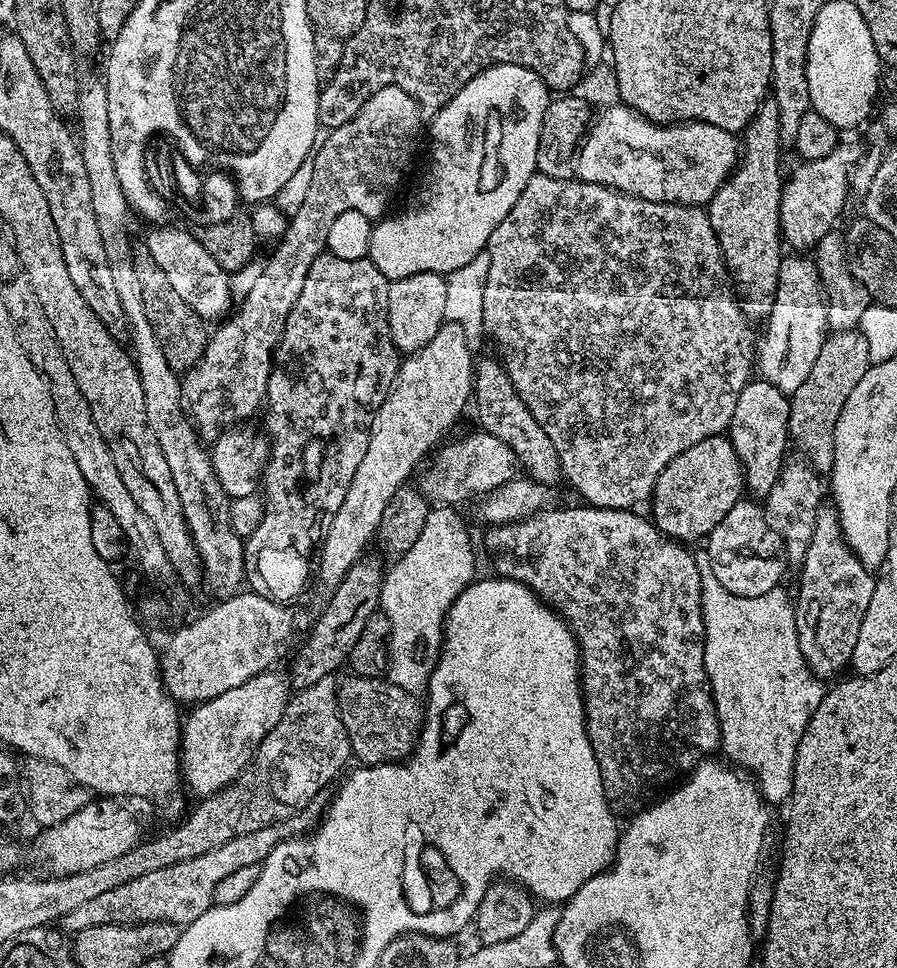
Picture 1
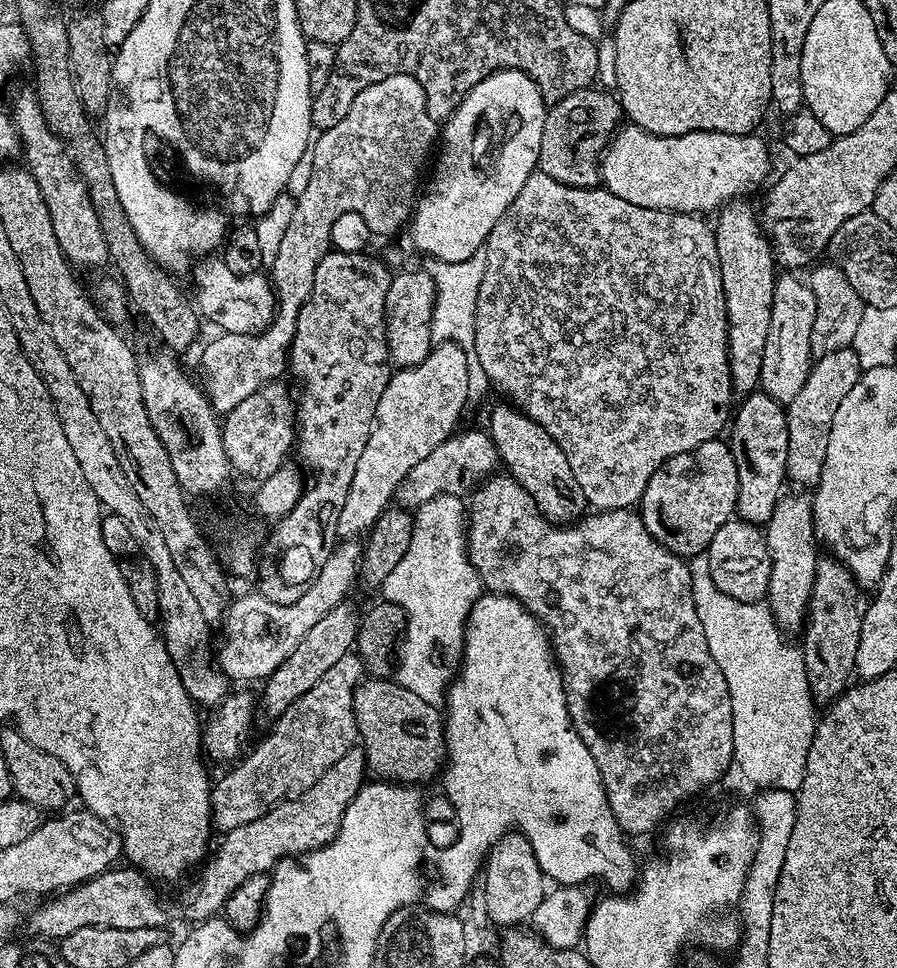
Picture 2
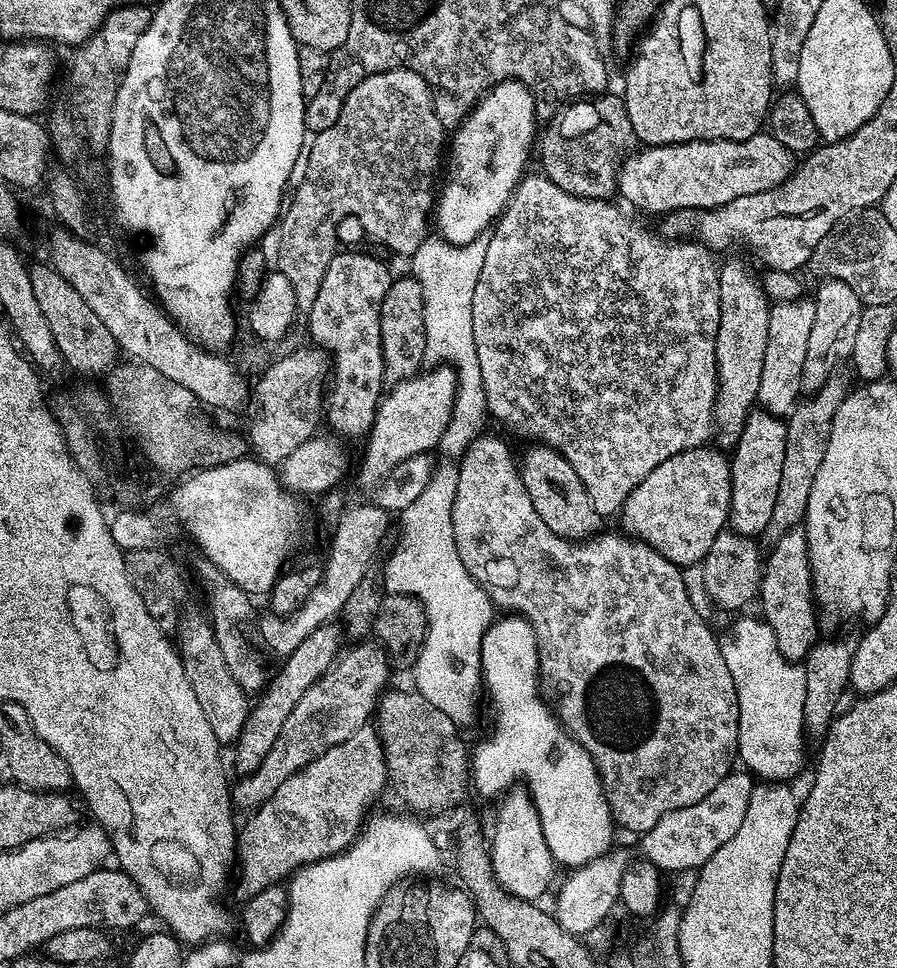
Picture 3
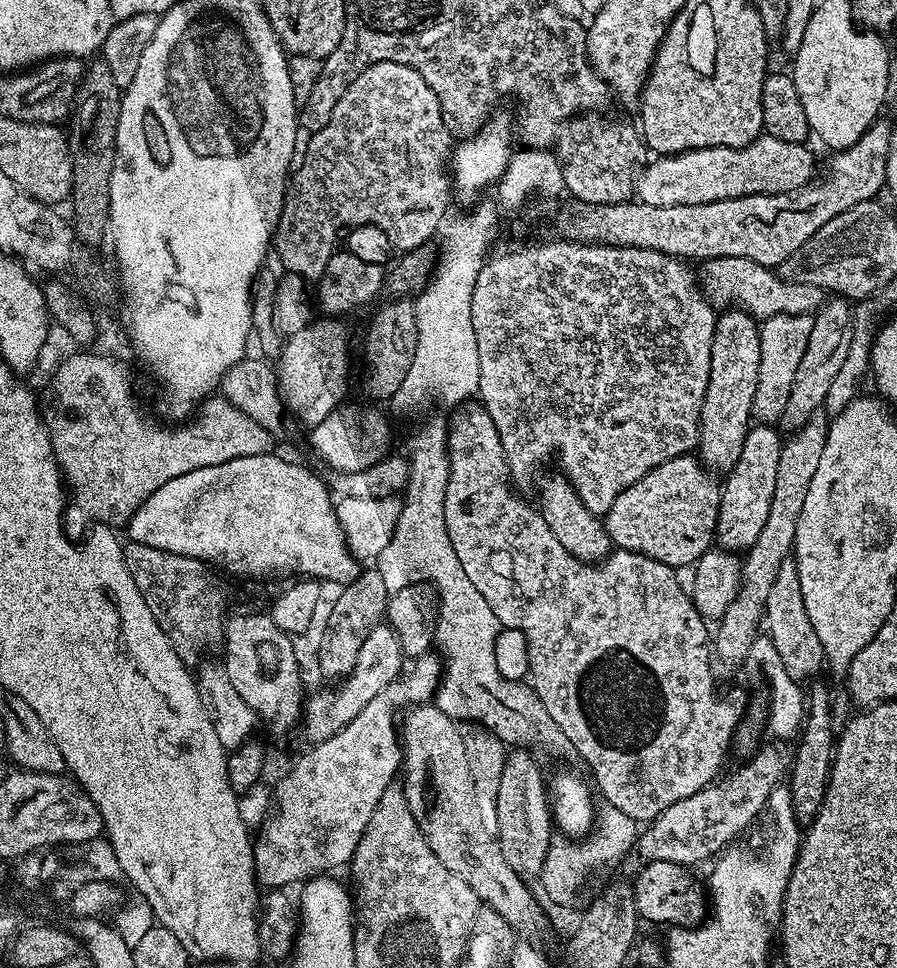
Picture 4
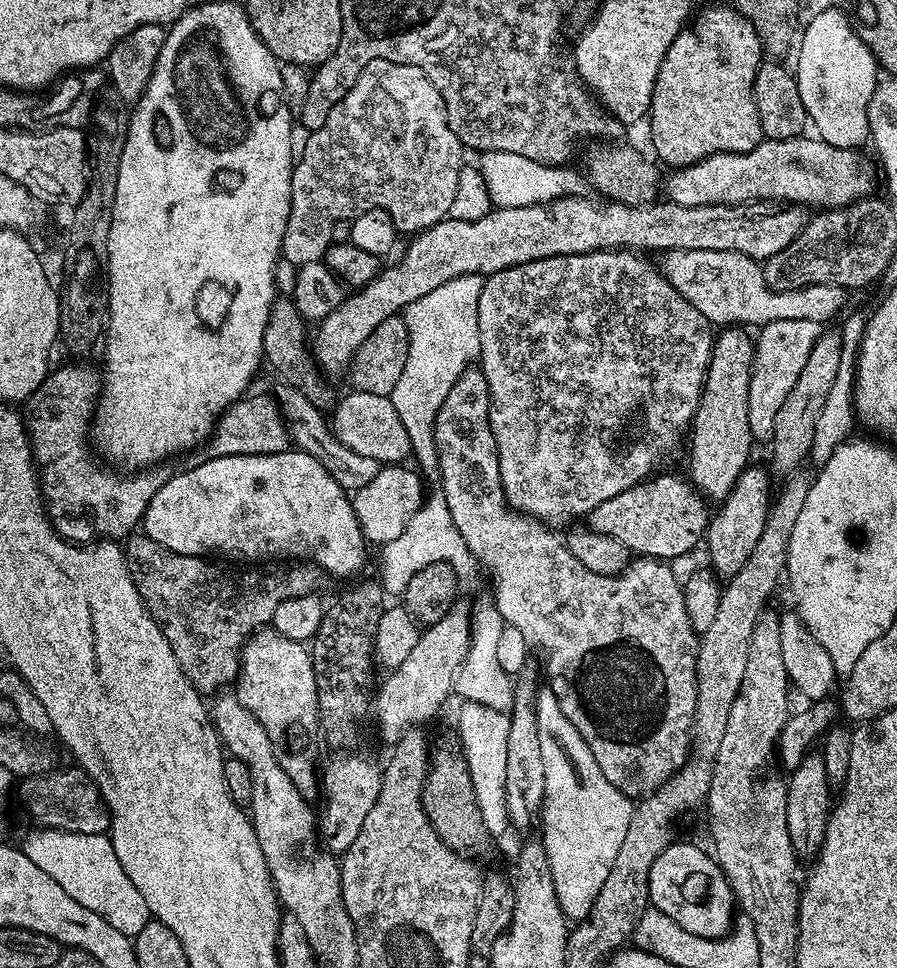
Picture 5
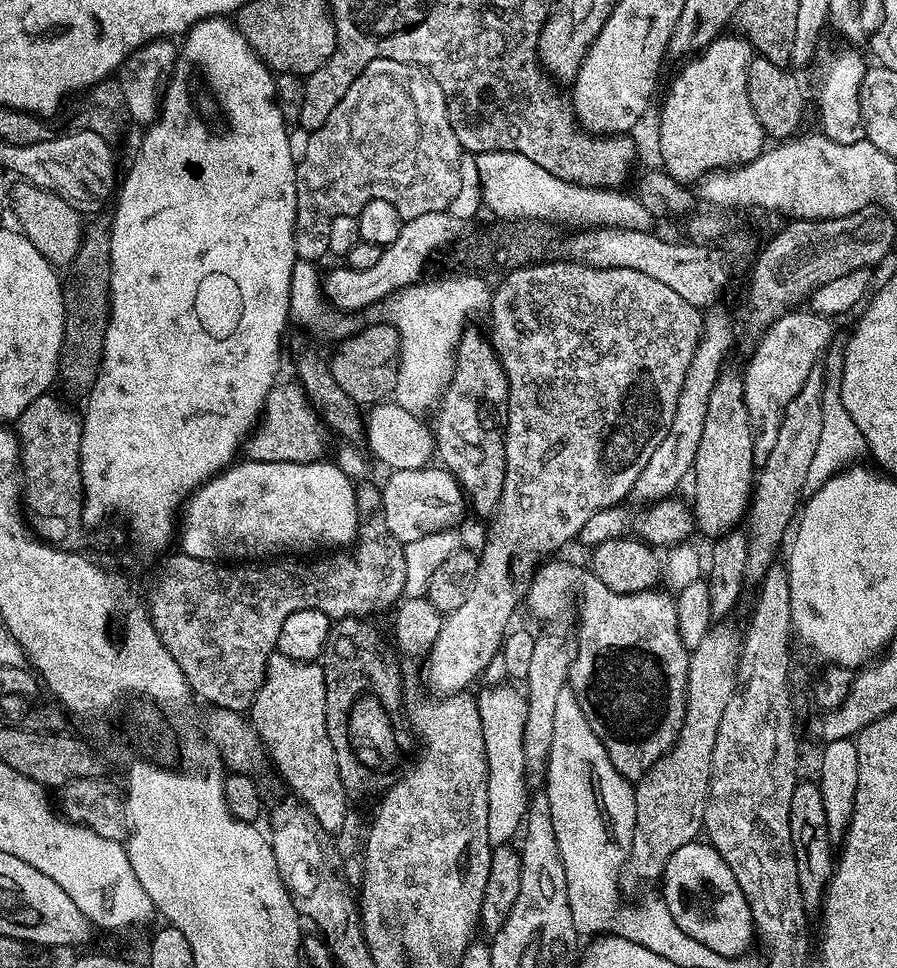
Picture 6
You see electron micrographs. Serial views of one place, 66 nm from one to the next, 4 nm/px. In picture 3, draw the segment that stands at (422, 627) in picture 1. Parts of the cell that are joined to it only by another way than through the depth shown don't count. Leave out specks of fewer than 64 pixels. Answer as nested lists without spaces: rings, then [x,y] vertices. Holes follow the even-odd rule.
[[[444,468],[441,472],[439,469],[426,482],[426,490],[422,490],[422,494],[418,494],[418,498],[414,498],[414,502],[410,502],[410,506],[399,513],[400,537],[397,538],[388,561],[382,564],[382,583],[385,593],[397,598],[418,600],[424,607],[424,640],[411,665],[412,680],[416,683],[413,685],[415,691],[426,698],[426,702],[442,710],[442,714],[446,714],[446,718],[450,718],[457,726],[462,726],[471,718],[472,711],[476,708],[476,699],[482,693],[480,647],[486,630],[492,625],[494,605],[482,585],[468,573],[466,566],[462,566],[462,558],[458,558],[452,525],[455,489],[456,477],[453,469]]]

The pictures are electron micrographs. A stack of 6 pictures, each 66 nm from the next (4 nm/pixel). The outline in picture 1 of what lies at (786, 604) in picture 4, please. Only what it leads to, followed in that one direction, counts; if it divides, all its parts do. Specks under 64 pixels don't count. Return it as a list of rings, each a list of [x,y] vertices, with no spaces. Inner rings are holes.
[[[807,462],[799,463],[785,463],[778,482],[774,482],[770,494],[762,500],[764,519],[768,521],[769,529],[780,535],[780,540],[784,543],[783,555],[792,566],[801,564],[806,558],[806,550],[810,550],[810,537],[814,535],[814,518],[818,518],[818,510],[826,496],[825,489],[824,492],[820,489],[821,477],[816,469]]]

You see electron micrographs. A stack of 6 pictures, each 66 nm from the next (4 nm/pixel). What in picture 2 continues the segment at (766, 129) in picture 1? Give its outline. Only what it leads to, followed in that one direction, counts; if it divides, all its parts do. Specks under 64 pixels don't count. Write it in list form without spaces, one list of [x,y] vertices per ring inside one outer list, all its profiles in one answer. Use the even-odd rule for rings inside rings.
[[[744,198],[728,201],[719,209],[715,217],[716,224],[714,220],[718,266],[726,298],[730,378],[733,393],[736,394],[757,391],[760,383],[762,354],[766,346],[766,334],[770,334],[770,314],[778,279],[778,265],[772,254],[772,241],[764,235],[757,209],[755,212],[746,201]]]

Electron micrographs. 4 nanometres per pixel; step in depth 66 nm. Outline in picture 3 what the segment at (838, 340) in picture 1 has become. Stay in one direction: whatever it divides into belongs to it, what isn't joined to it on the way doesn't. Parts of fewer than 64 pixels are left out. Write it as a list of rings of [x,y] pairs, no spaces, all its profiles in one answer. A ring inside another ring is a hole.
[[[833,374],[817,392],[801,399],[787,417],[786,423],[786,459],[782,462],[782,479],[778,485],[778,499],[774,502],[774,510],[770,517],[770,526],[766,526],[764,536],[775,542],[779,536],[797,527],[806,514],[806,506],[810,502],[810,490],[814,487],[814,474],[818,474],[818,466],[822,466],[822,458],[826,454],[826,442],[830,442],[830,430],[834,422],[834,414],[838,406],[842,406],[850,384]]]

